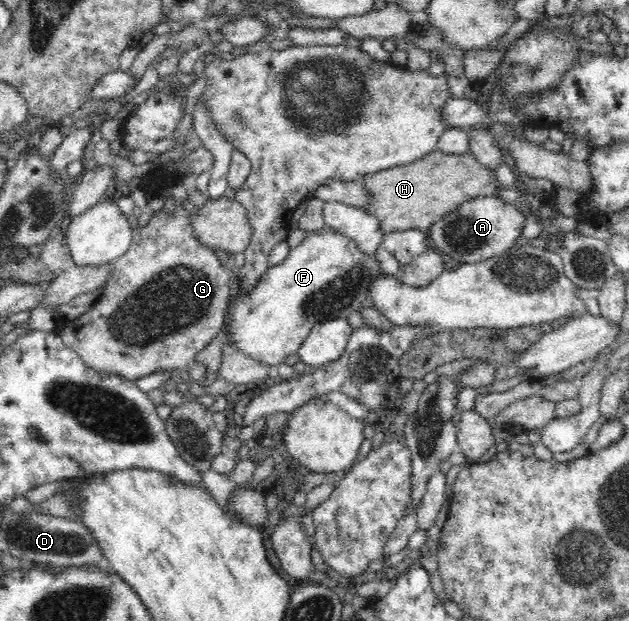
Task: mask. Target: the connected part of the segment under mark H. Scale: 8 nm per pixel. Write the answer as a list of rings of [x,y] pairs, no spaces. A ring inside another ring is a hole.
[[[438,148],[414,162],[364,174],[357,182],[368,193],[368,204],[364,204],[362,210],[378,219],[383,235],[408,229],[426,231],[446,212],[456,210],[464,200],[496,195],[496,186],[500,186],[494,171],[482,167],[471,153],[444,154]]]

